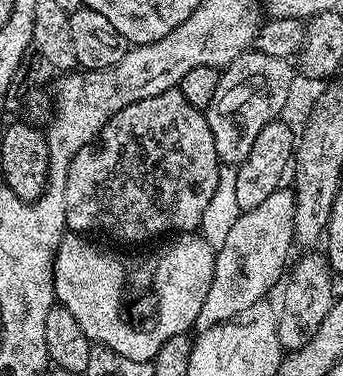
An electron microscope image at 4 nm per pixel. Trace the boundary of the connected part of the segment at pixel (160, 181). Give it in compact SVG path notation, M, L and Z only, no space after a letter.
M177 89L157 93L157 97L145 97L145 101L137 101L133 105L121 109L121 113L117 113L99 130L97 142L85 145L85 149L81 149L81 153L77 153L77 157L73 157L73 161L69 165L69 181L65 184L67 226L75 233L96 231L97 234L108 235L109 238L116 239L119 243L143 243L146 239L153 238L154 235L165 234L166 231L171 231L170 233L194 232L201 227L205 209L208 208L209 201L216 192L220 166L217 145L213 145L213 133L209 129L209 121L200 108L189 105L189 101L185 101L185 97Z

